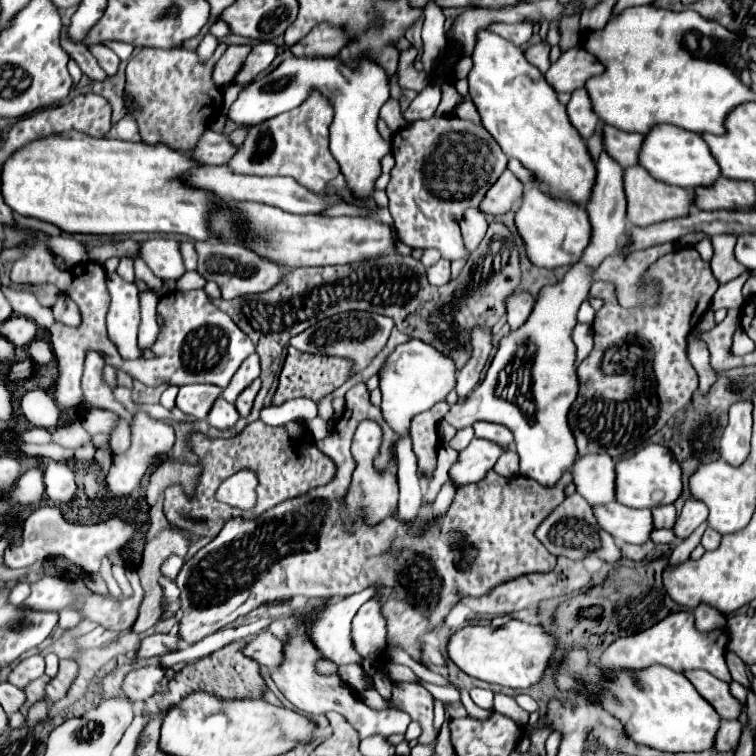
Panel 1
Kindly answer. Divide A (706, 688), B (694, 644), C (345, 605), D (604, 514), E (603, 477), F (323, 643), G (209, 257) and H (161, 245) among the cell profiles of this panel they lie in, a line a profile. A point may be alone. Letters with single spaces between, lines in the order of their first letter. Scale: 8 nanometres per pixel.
A
B
C F
D
E
G
H

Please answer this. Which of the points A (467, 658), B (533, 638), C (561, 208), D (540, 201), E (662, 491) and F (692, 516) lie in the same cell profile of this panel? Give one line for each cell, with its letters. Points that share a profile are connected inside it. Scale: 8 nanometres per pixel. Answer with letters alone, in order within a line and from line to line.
A B
C D
E
F

